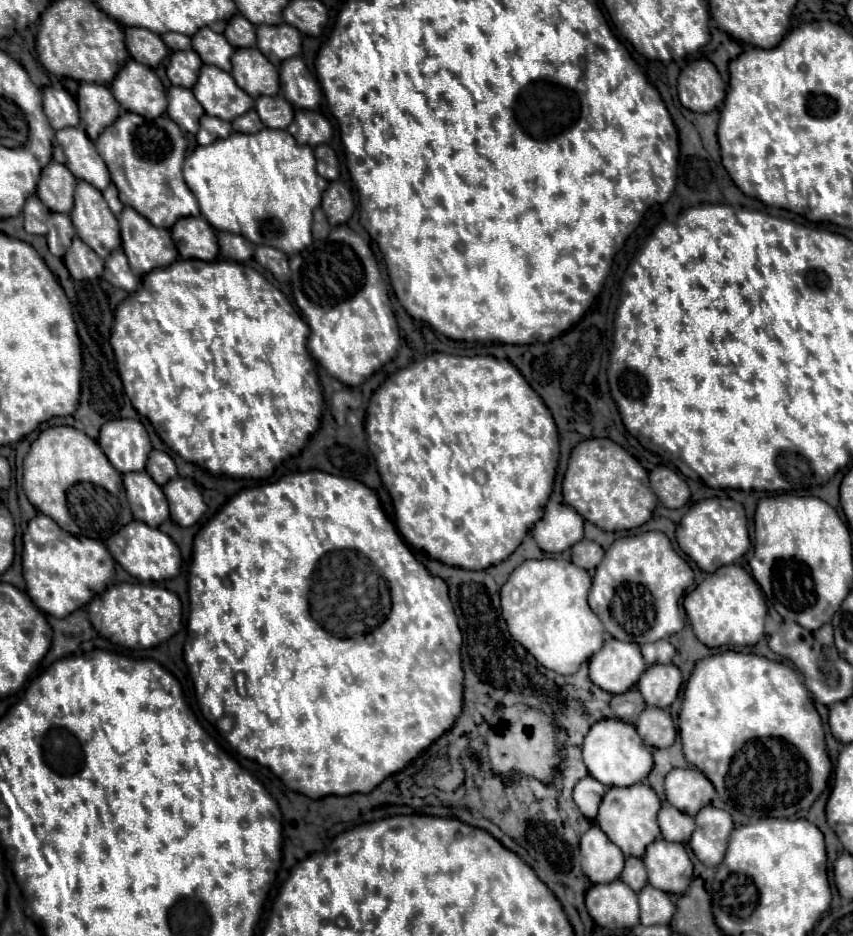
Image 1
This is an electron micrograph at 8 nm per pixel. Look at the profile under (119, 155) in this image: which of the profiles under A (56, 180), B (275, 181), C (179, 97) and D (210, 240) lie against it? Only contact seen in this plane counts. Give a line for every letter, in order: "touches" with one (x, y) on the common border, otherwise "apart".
A: apart
B: touches (189, 188)
C: touches (176, 123)
D: touches (185, 216)

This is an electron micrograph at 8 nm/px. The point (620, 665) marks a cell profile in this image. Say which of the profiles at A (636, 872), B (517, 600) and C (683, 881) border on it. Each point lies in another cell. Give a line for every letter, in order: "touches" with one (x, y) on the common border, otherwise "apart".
A: apart
B: touches (597, 650)
C: apart

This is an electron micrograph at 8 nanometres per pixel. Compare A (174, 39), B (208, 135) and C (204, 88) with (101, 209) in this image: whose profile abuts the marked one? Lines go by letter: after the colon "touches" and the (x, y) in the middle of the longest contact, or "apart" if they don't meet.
A: apart
B: apart
C: apart

